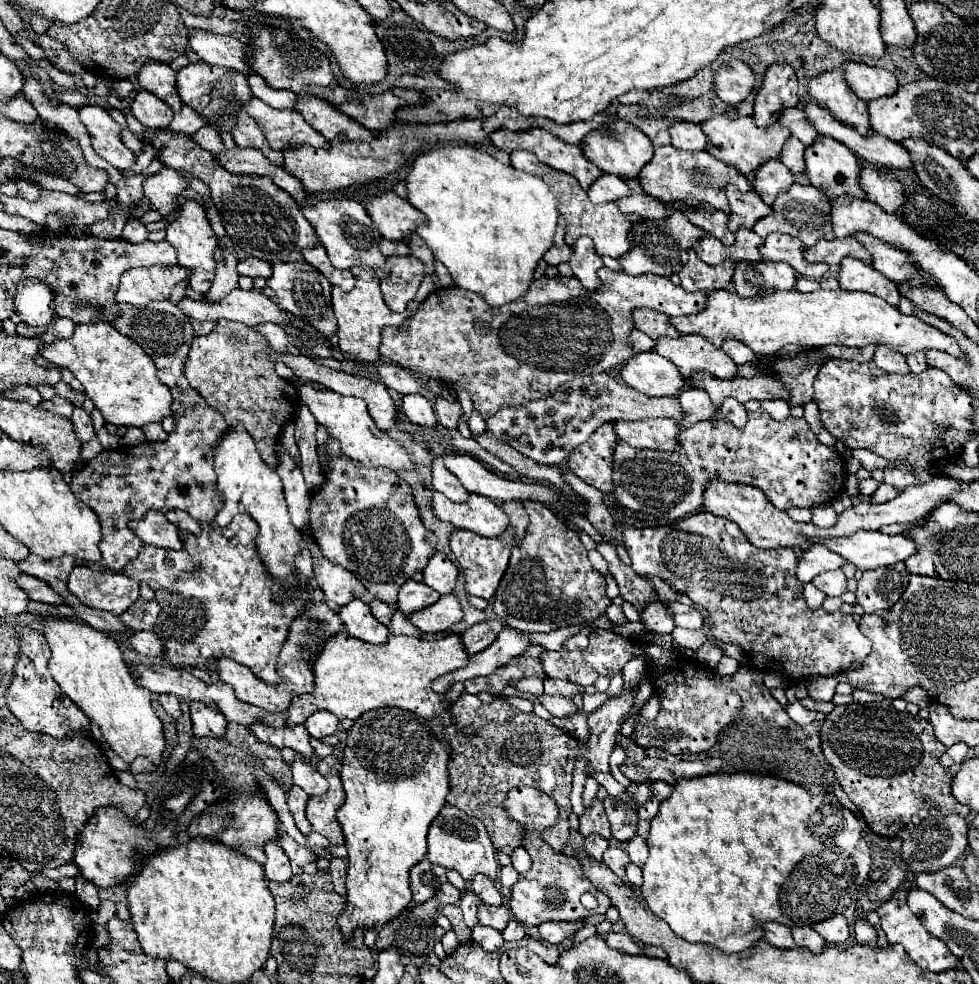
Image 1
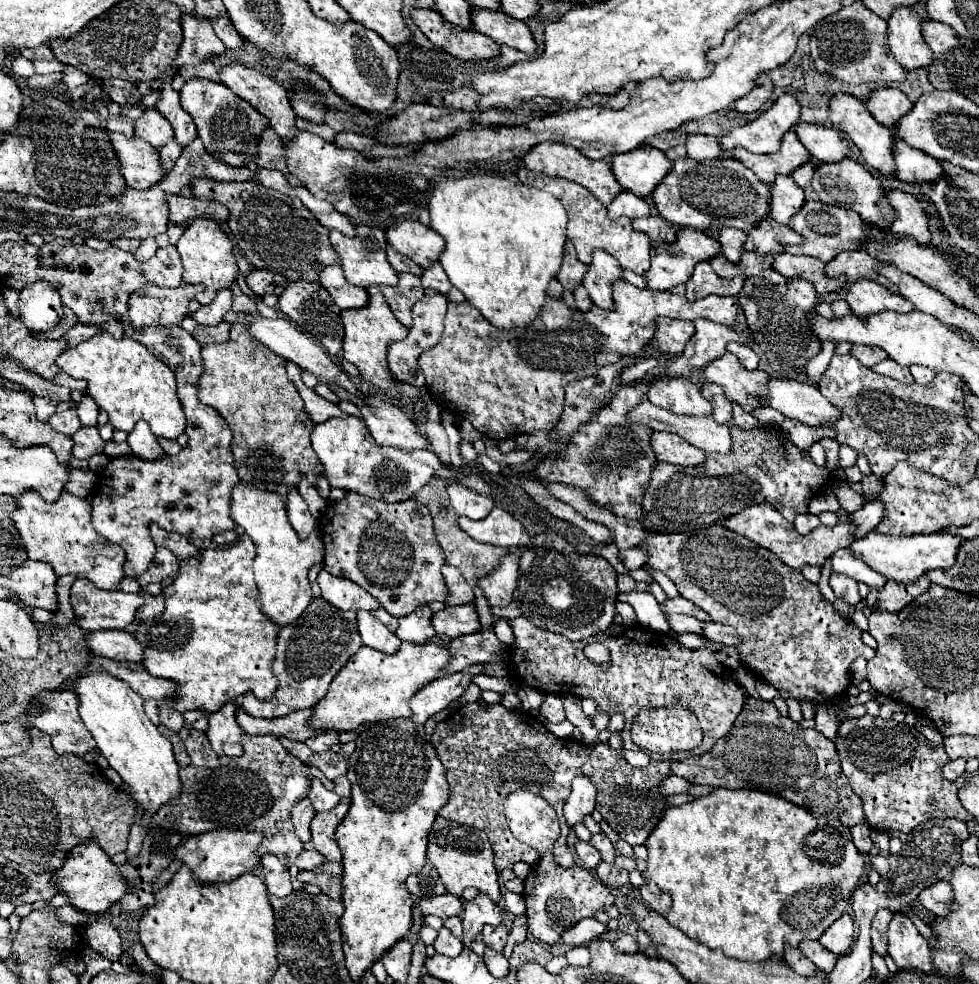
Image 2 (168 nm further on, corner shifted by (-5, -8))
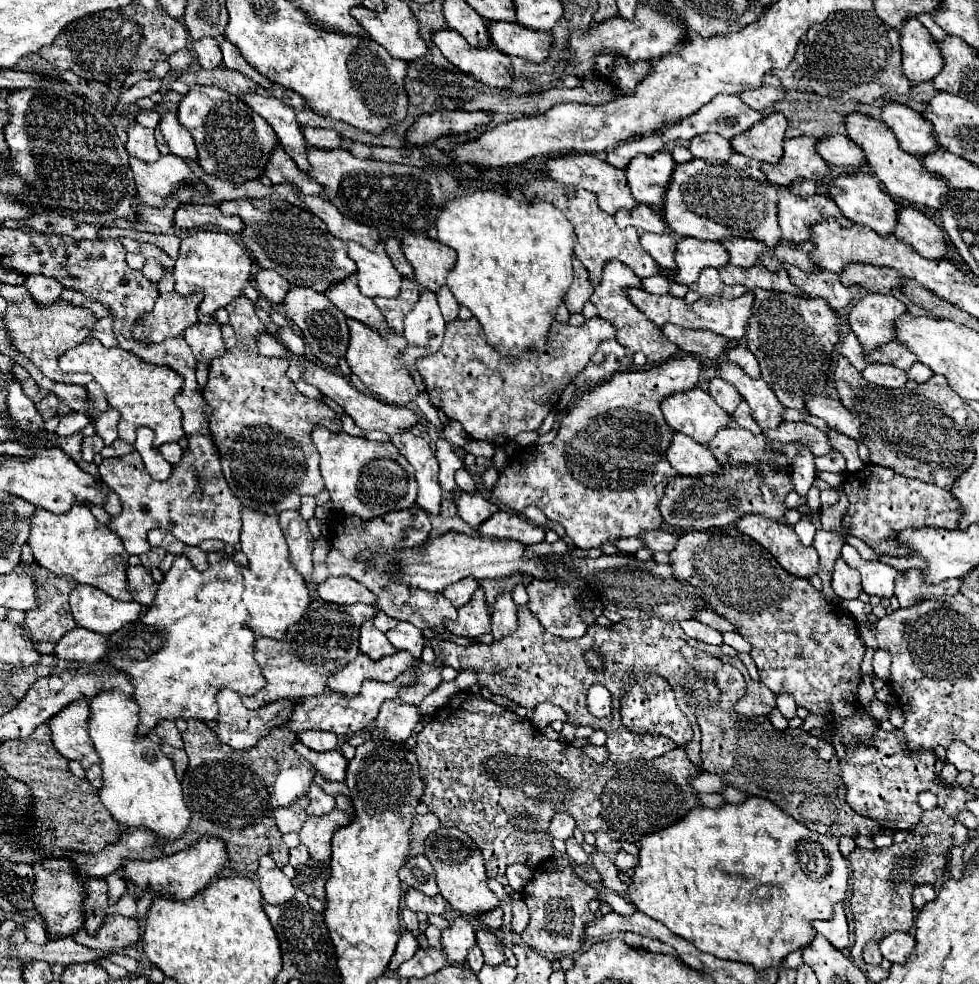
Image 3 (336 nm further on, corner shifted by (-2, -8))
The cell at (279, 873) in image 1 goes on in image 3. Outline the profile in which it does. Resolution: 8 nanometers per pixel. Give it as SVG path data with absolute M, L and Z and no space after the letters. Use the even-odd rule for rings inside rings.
M269 856L259 858L257 878L259 878L259 890L265 898L265 902L279 906L279 904L293 900L295 888L291 884L291 880L281 872L281 868L275 866L273 858L269 858Z

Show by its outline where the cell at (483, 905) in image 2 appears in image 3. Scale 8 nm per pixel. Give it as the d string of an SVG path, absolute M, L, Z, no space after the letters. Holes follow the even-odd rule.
M457 916L451 926L447 930L441 932L441 952L447 956L447 962L461 962L467 958L469 948L475 944L475 928L473 922L469 922L469 918L461 918Z

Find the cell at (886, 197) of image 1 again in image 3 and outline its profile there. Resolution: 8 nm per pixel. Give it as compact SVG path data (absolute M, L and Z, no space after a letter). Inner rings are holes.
M903 208L899 212L895 236L905 244L913 246L925 258L941 260L947 252L943 230L915 208Z

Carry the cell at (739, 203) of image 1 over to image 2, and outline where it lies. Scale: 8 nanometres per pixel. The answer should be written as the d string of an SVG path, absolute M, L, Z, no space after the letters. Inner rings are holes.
M768 216L748 232L744 250L768 256L774 252L784 252L786 244L800 244L800 242L802 242L800 234L796 234L790 226L778 224L774 218Z

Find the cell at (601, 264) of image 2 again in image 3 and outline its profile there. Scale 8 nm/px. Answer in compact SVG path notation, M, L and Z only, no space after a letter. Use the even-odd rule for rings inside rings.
M613 260L613 262L607 262L605 264L603 280L599 282L599 286L595 288L595 292L591 296L591 302L599 310L599 316L603 320L611 322L613 328L617 330L615 340L621 346L629 348L631 352L643 352L645 358L647 358L647 362L651 362L651 364L663 364L663 362L667 362L671 358L681 356L681 350L663 336L661 326L657 326L651 320L647 320L647 316L641 314L641 310L633 306L633 302L625 294L627 288L641 288L641 280L633 274L633 270L629 270L629 266L625 266L623 262Z

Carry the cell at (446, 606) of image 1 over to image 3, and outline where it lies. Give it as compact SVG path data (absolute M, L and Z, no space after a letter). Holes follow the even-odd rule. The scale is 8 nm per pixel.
M481 588L475 590L473 598L459 608L459 618L455 622L447 622L447 630L455 636L481 636L487 634L491 626L489 608L485 604L485 592Z

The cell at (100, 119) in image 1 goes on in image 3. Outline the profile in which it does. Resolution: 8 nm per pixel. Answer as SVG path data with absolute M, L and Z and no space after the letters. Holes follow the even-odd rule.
M173 154L161 156L157 162L137 162L137 158L129 158L129 166L141 202L151 208L163 208L179 186L193 186L203 196L209 196L209 188L189 170L187 162Z

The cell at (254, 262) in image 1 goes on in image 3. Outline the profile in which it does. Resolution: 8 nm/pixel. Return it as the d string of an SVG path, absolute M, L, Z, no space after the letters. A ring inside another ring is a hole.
M259 270L259 274L255 276L255 284L261 296L265 296L271 304L281 304L291 288L291 284L273 270Z

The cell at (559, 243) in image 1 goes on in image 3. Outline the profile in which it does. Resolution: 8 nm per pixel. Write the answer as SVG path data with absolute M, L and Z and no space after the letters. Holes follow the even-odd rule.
M573 258L573 270L575 270L575 276L573 276L573 284L565 296L565 306L571 314L575 312L583 312L583 306L585 302L591 298L593 294L593 286L589 284L589 278L587 278L587 270L585 266Z

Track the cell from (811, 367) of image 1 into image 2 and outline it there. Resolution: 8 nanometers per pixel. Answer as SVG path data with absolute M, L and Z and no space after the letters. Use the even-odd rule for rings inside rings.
M852 346L850 354L852 354L856 360L860 360L866 368L872 368L876 362L880 362L880 360L884 360L884 358L888 356L884 350L880 350L880 348L870 348L870 346Z

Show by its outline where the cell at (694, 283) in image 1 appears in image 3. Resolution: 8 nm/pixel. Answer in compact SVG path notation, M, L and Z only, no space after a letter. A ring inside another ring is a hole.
M705 268L697 282L689 286L689 292L685 296L685 302L695 302L705 296L721 296L721 298L739 298L747 290L743 286L727 286L723 284L719 272L715 268Z

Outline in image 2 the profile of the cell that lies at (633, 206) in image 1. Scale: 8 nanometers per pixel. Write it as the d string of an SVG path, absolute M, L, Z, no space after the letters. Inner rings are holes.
M652 214L652 216L646 216L646 218L634 218L632 226L634 226L634 230L648 234L650 240L672 242L676 238L676 226L668 220L664 220L662 216L658 216L658 214Z

